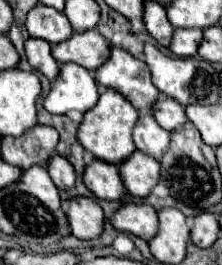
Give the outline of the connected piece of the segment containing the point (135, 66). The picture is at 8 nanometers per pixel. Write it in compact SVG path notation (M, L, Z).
M111 46L109 60L97 68L95 80L101 88L115 88L125 94L137 110L151 110L159 98L159 90L151 82L149 66L119 46Z

